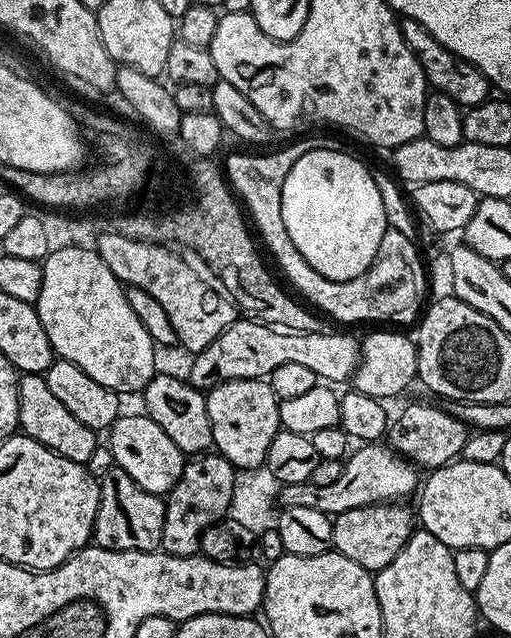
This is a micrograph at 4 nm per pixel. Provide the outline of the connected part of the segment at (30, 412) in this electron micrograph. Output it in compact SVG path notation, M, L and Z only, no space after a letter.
M21 374L18 379L18 413L20 414L19 430L29 435L34 441L46 445L56 455L66 457L66 461L86 464L94 454L98 444L98 432L90 429L90 425L78 421L54 393L50 393L50 385L46 385L43 374Z

